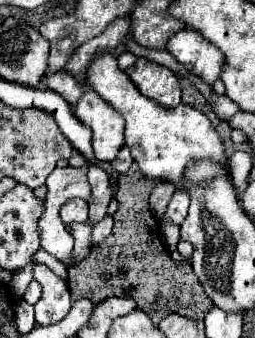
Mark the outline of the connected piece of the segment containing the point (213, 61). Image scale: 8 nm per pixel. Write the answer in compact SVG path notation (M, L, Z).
M183 29L169 39L167 49L181 65L185 65L193 75L201 77L207 85L221 79L225 57L201 33Z

